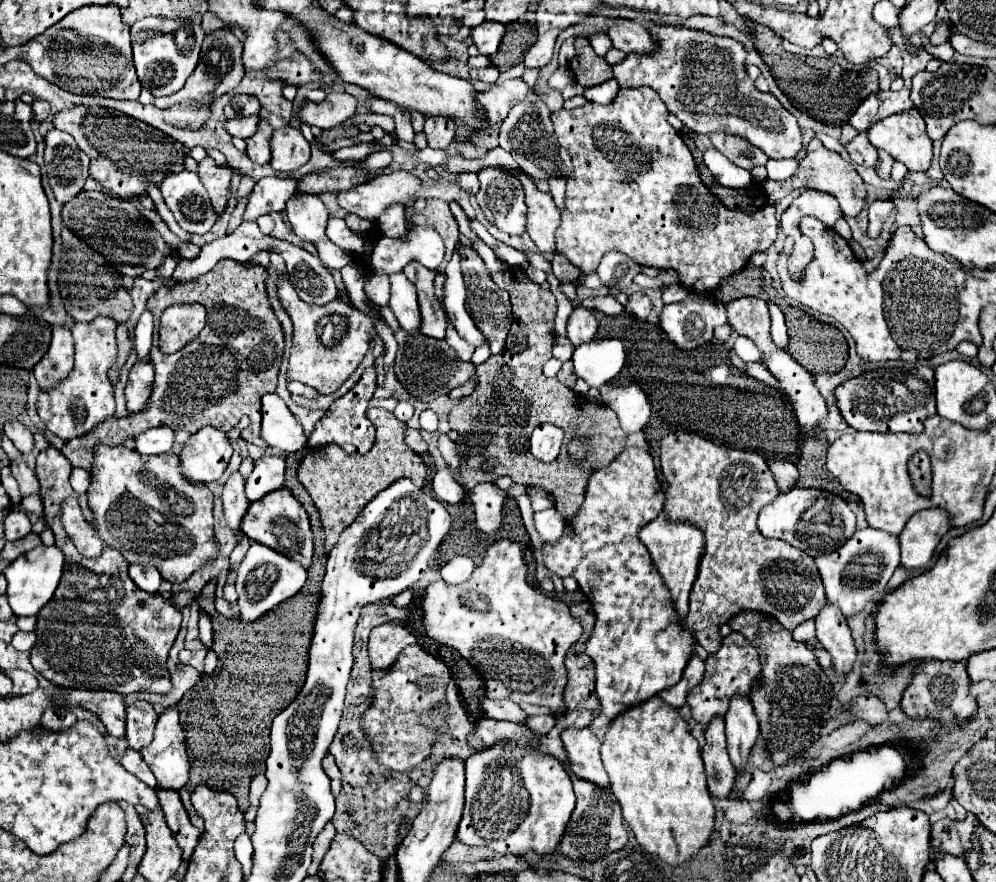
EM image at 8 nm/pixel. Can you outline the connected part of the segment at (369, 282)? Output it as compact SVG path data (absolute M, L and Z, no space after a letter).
M369 274L365 278L364 291L368 299L372 299L372 303L376 303L378 307L388 305L390 300L390 282L388 275Z

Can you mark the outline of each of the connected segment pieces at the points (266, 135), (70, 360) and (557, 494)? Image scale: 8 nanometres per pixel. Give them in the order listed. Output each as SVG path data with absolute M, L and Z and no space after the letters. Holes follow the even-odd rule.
M260 117L260 123L258 123L258 131L246 139L246 145L248 145L248 157L254 161L254 163L270 163L270 137L272 137L272 127L268 125L268 121L264 117Z
M52 327L52 343L40 363L34 367L40 389L50 389L62 381L74 365L74 339L66 327Z
M522 267L492 273L492 279L510 293L514 321L504 349L498 355L490 355L476 367L476 391L454 403L448 413L450 429L460 433L456 447L462 457L462 483L472 489L478 483L494 483L498 477L508 475L514 483L542 485L554 497L554 505L562 517L572 519L582 505L588 475L610 463L622 449L626 449L626 433L610 407L580 401L578 395L558 379L544 377L542 365L552 357L556 297L532 283ZM544 421L562 427L566 433L566 443L574 439L572 435L582 435L582 439L588 441L588 457L584 459L586 469L578 467L572 457L568 457L568 447L564 455L552 463L538 461L530 455L530 435L534 427Z

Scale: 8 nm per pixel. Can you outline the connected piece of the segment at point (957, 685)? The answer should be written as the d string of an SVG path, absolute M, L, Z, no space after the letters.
M922 661L916 667L912 683L904 691L900 709L910 719L936 719L940 723L954 723L954 721L956 723L966 723L968 719L972 719L976 715L976 711L978 711L978 703L970 695L970 677L966 673L966 661L962 661L962 663L956 663L956 661Z

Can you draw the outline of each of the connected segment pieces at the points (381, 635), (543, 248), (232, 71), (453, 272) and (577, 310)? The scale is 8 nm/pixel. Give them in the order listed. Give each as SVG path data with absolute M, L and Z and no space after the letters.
M378 625L370 633L368 641L368 653L374 669L386 669L390 667L400 651L408 645L416 643L416 637L402 625Z
M512 171L512 173L516 173L516 177L520 179L520 183L524 185L526 207L528 207L528 213L526 213L526 231L528 231L528 235L532 237L532 241L536 243L536 247L538 247L540 253L554 253L554 231L560 225L560 211L558 211L558 207L556 207L556 203L552 199L552 195L538 191L536 185L530 181L528 175L518 173L518 171Z
M218 29L218 31L210 31L204 37L202 43L202 51L200 51L200 63L194 69L194 73L188 77L186 85L168 97L156 97L154 105L164 109L164 107L172 107L176 103L182 103L184 99L196 99L200 103L212 103L214 99L222 97L224 93L232 91L240 79L244 77L244 67L242 67L242 43L228 31L228 29Z
M458 253L452 255L444 275L446 275L446 283L444 283L444 291L446 291L444 311L446 311L446 317L454 325L454 329L458 331L460 337L464 337L468 343L478 347L486 339L484 339L484 335L480 333L480 329L474 325L474 321L470 319L470 315L464 309L466 289L464 289L464 281L462 281L462 273L460 273Z
M576 305L568 319L568 327L566 327L566 335L572 341L572 345L592 341L596 331L598 331L598 321L592 315L592 311L582 305Z

